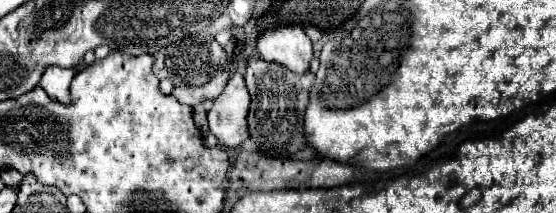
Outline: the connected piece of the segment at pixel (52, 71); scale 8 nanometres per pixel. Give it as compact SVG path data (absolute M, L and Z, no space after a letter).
M48 66L46 72L42 74L42 80L40 80L40 86L46 90L46 94L50 94L52 98L56 100L62 100L62 102L70 102L70 94L68 94L68 88L70 88L70 82L74 78L74 70L70 68L60 68L60 66Z

